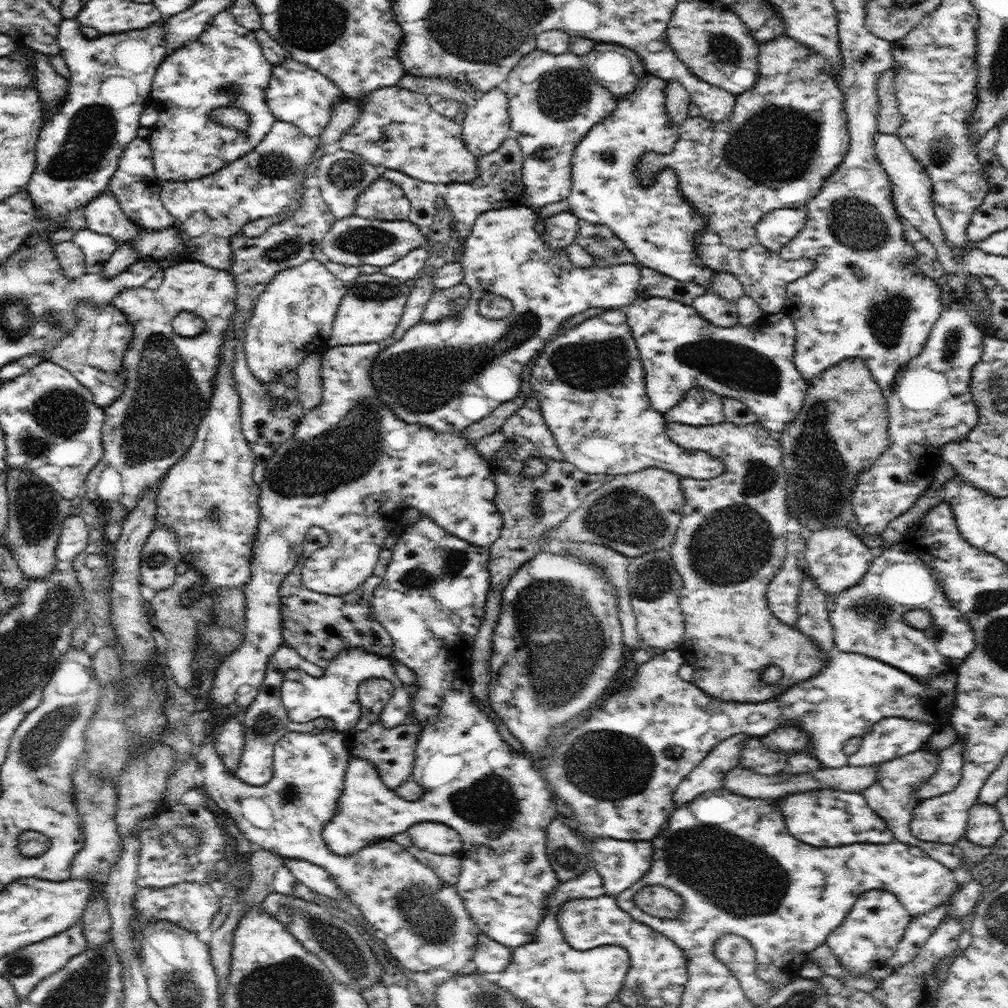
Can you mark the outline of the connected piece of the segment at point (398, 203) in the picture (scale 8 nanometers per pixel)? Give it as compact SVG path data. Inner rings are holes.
M382 174L356 198L354 215L376 220L404 220L411 211L411 202L398 184Z

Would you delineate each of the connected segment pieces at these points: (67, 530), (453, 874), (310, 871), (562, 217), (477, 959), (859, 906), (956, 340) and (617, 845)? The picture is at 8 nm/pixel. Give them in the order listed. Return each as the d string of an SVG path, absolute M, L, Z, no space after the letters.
M77 512L66 517L55 552L56 560L73 561L86 548L88 538L88 526Z
M414 846L405 850L421 863L432 868L434 873L440 876L446 885L457 884L458 876L460 876L460 857L458 854L433 854L428 850L421 850Z
M284 858L283 866L293 874L294 878L308 886L315 893L320 893L334 899L345 899L346 894L338 888L334 878L324 867L297 858Z
M570 210L550 216L546 222L542 234L543 242L550 248L566 250L579 236L579 218Z
M479 931L476 954L472 956L472 960L481 973L502 972L512 960L512 949L492 940L492 938Z
M868 890L856 899L844 922L828 934L826 943L844 969L850 973L868 973L870 969L884 966L892 958L911 920L912 916L894 893Z
M951 304L940 314L926 339L924 348L908 365L896 374L892 390L885 396L890 414L888 438L890 446L876 458L872 468L860 472L856 486L852 490L852 508L856 521L870 536L881 536L888 523L912 508L918 498L930 486L936 468L941 461L940 449L948 443L960 440L972 430L979 421L976 403L970 390L972 367L978 364L983 353L985 332L978 322L967 314L965 307Z
M594 837L588 843L586 850L594 860L595 869L602 877L605 894L614 898L638 882L652 866L652 841L625 841L610 837Z

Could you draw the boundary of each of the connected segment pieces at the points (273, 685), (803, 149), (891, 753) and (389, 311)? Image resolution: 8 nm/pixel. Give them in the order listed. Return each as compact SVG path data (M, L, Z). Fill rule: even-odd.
M282 645L279 650L275 651L275 654L272 654L270 661L268 661L266 676L260 685L260 689L258 689L258 694L244 712L244 748L242 757L240 757L240 766L236 769L235 775L246 784L264 786L272 778L274 773L274 747L282 738L282 735L289 732L322 733L333 729L332 722L328 718L302 724L290 722L280 694L280 686L284 680L285 672L290 669L302 669L316 678L322 676L325 671L320 666L304 660L296 653L296 650L285 645Z
M784 35L778 38L772 38L772 40L768 40L761 45L759 51L759 66L756 84L752 89L735 95L735 106L729 115L729 120L710 122L702 116L686 117L681 123L679 136L674 150L670 152L671 154L658 154L654 151L646 151L645 154L640 154L634 164L634 175L638 178L638 184L647 187L653 183L656 175L660 173L660 170L667 167L674 170L682 196L686 198L688 204L692 204L692 206L696 208L696 212L698 212L702 218L706 218L705 230L701 230L701 232L695 234L696 252L698 252L698 258L702 260L702 264L708 266L710 270L714 270L716 273L722 272L736 276L743 286L745 295L755 300L765 315L773 315L780 314L783 310L788 284L794 282L796 278L802 278L802 276L808 274L808 272L812 270L812 266L814 266L814 261L812 261L810 257L787 261L783 259L778 252L768 251L768 248L762 245L756 237L756 223L760 222L760 219L767 212L776 209L800 207L820 193L826 178L830 177L836 171L836 168L844 161L850 146L850 136L849 127L847 126L848 120L845 112L844 94L838 86L838 82L836 82L833 77L832 64L828 64L820 54L810 51L808 46L798 42L796 39Z
M892 716L890 719L880 720L870 732L862 736L860 750L852 755L848 755L848 766L865 767L870 765L878 765L893 758L910 754L921 748L930 736L936 731L936 727L928 722L913 720L912 718L898 718Z
M382 271L367 275L359 274L346 287L328 338L328 346L368 344L390 338L401 320L412 288L402 279L384 274Z

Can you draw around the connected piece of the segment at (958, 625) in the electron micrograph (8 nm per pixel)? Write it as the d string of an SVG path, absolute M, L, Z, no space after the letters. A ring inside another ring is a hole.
M903 543L896 544L892 551L877 552L862 581L831 598L829 603L835 647L876 658L916 680L957 672L976 648L968 618L949 604L933 570ZM915 609L928 609L932 614L932 622L924 630L904 623L902 615Z

